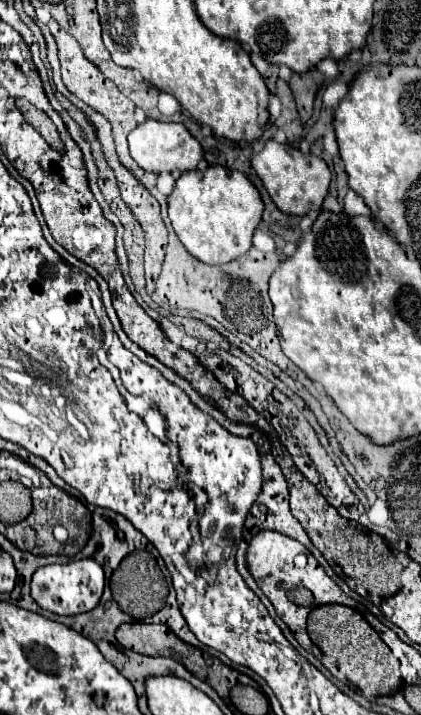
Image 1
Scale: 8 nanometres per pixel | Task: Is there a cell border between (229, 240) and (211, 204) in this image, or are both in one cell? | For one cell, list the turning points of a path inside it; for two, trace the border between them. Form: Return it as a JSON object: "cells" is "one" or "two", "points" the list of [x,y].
{"cells":"one","points":[[216,222]]}

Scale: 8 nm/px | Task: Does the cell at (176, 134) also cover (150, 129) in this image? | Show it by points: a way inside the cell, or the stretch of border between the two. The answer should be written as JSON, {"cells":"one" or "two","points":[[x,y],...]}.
{"cells":"one","points":[[163,130]]}

